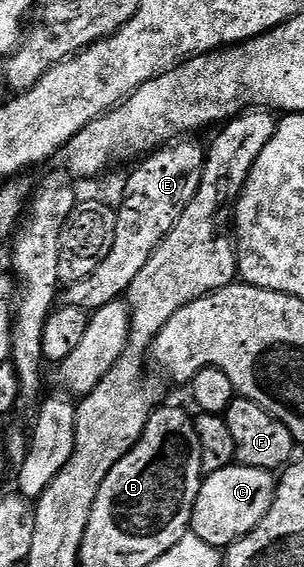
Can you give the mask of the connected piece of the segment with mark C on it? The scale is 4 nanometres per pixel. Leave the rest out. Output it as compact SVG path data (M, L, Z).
M235 463L220 471L205 474L200 487L200 495L196 495L196 507L192 511L190 520L190 532L204 539L204 543L216 546L219 551L225 550L233 541L239 541L241 537L253 531L260 523L260 519L268 515L277 490L278 477L269 469L257 469Z

